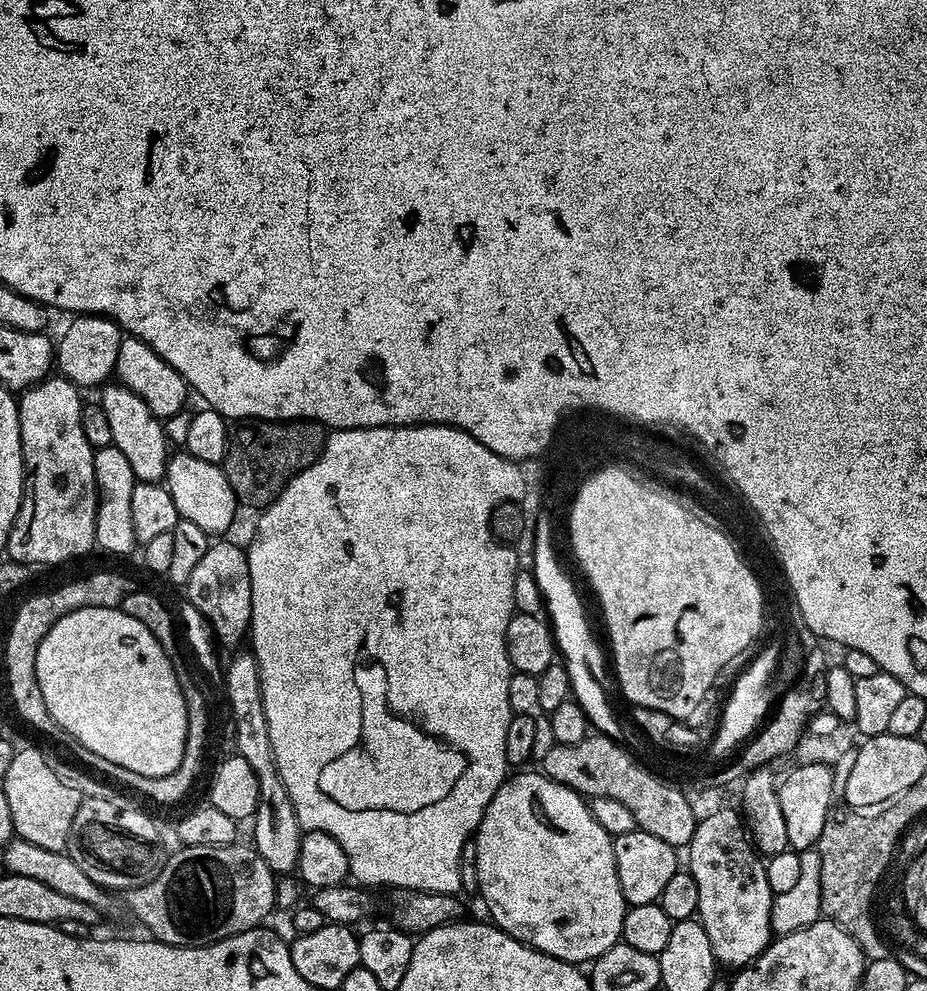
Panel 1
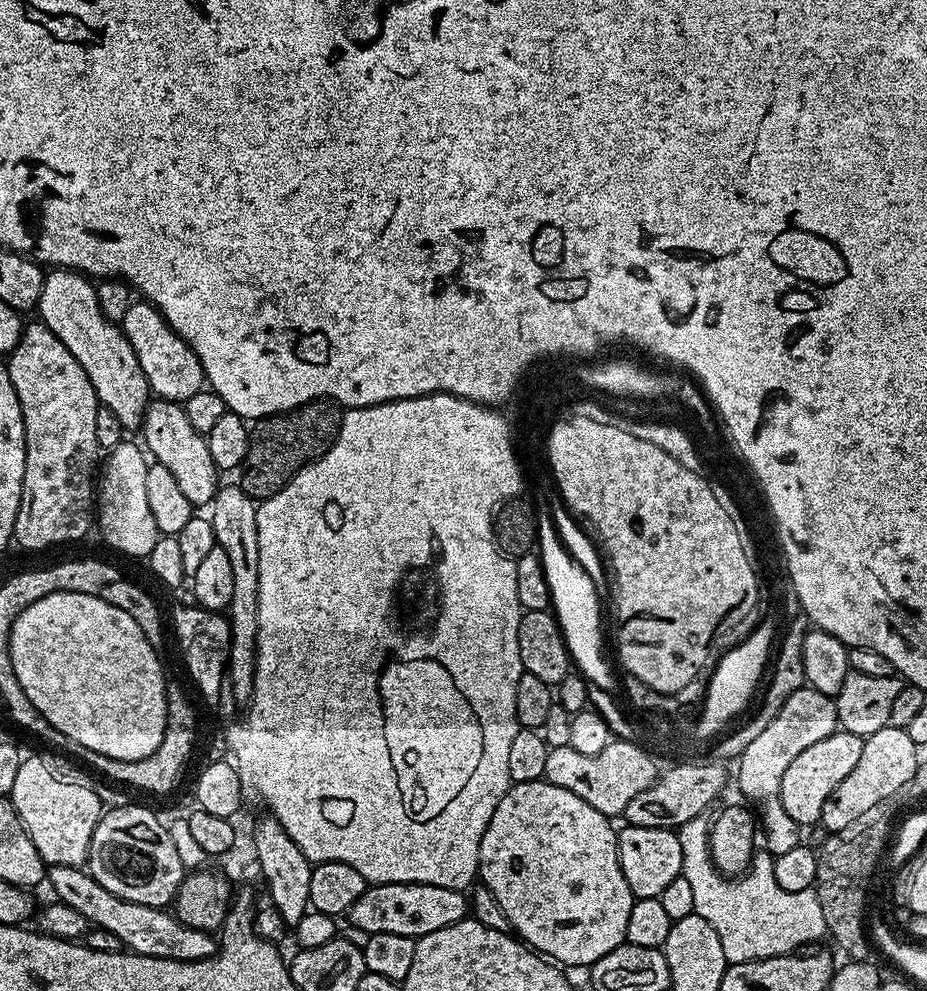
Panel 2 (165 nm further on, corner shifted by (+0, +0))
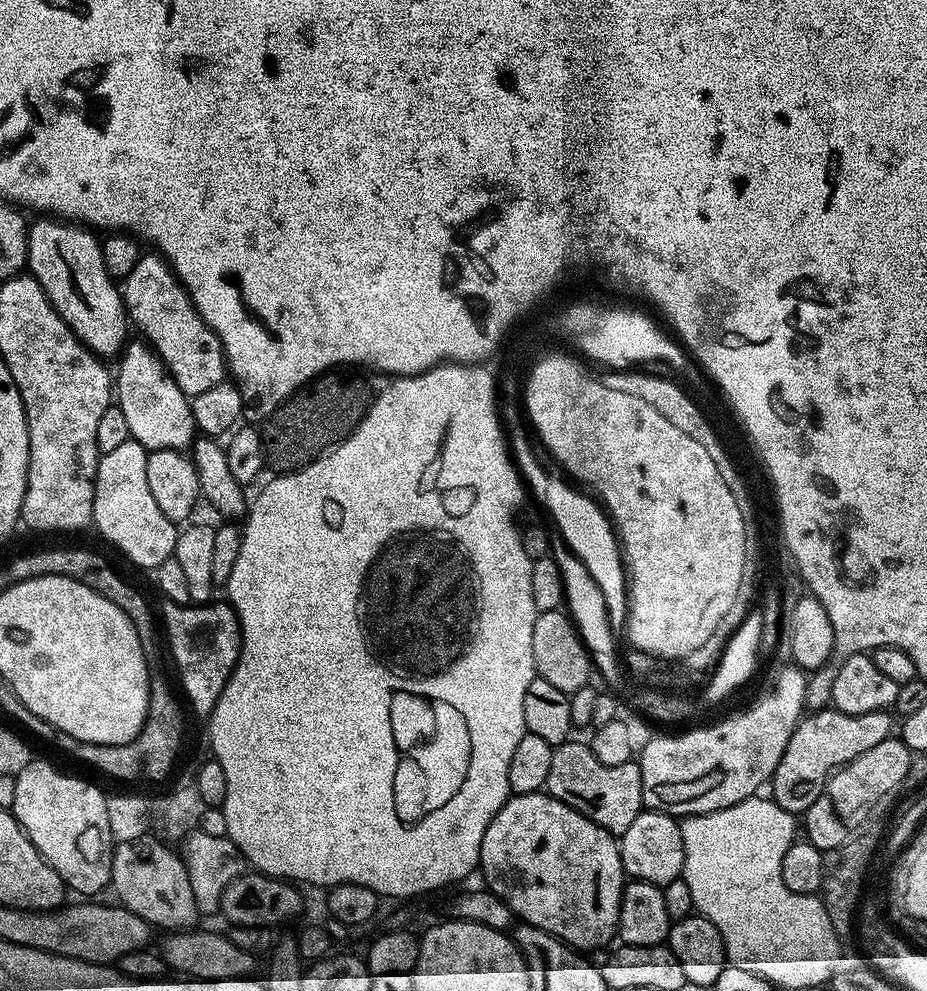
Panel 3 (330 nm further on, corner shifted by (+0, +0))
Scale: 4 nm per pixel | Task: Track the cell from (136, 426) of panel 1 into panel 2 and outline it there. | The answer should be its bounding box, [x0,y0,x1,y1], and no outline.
[39,268,150,430]

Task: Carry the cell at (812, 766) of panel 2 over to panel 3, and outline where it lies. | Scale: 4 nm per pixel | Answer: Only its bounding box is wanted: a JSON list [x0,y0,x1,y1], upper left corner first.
[770,706,894,814]

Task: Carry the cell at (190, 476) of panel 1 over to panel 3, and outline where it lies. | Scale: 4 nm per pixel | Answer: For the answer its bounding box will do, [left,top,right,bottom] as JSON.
[114,338,198,452]

